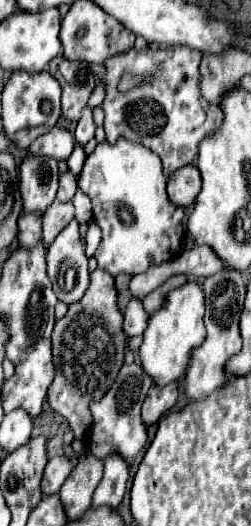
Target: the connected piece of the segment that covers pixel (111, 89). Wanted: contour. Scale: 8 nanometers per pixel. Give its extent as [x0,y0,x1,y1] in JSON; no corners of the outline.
[102,46,222,176]

